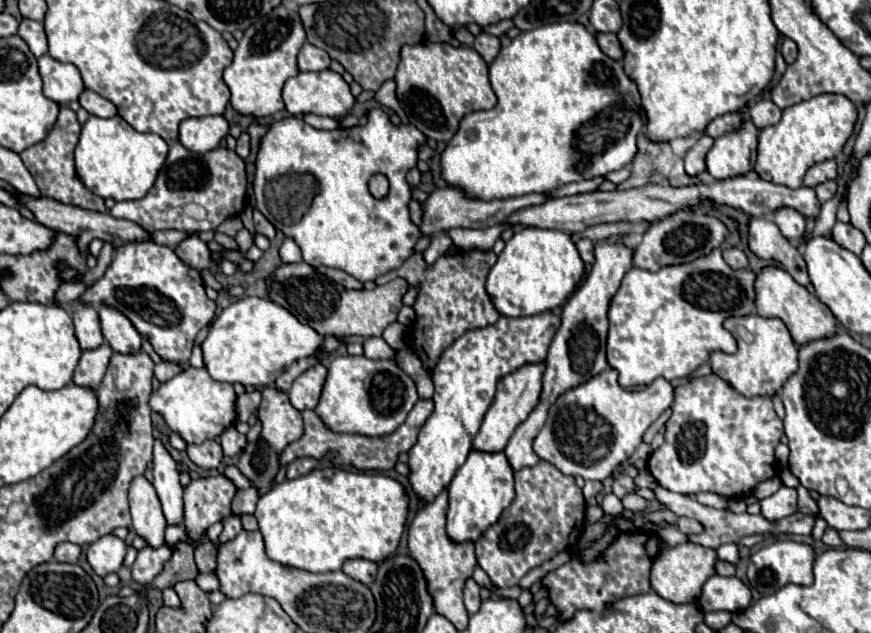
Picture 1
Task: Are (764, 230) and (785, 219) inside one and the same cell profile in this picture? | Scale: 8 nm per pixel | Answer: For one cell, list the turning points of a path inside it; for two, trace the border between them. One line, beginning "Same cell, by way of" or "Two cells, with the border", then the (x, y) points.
Two cells, with the border (770, 218), (772, 221), (775, 221), (781, 234), (787, 240), (797, 244)

